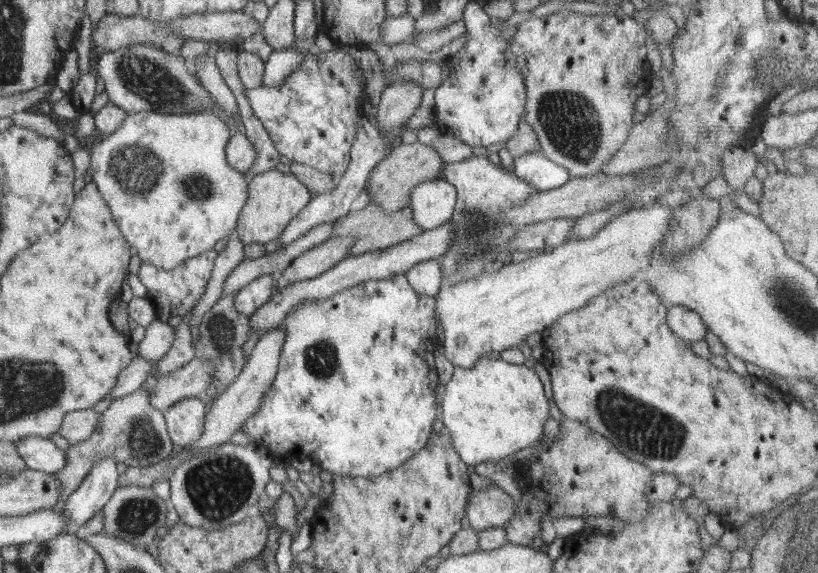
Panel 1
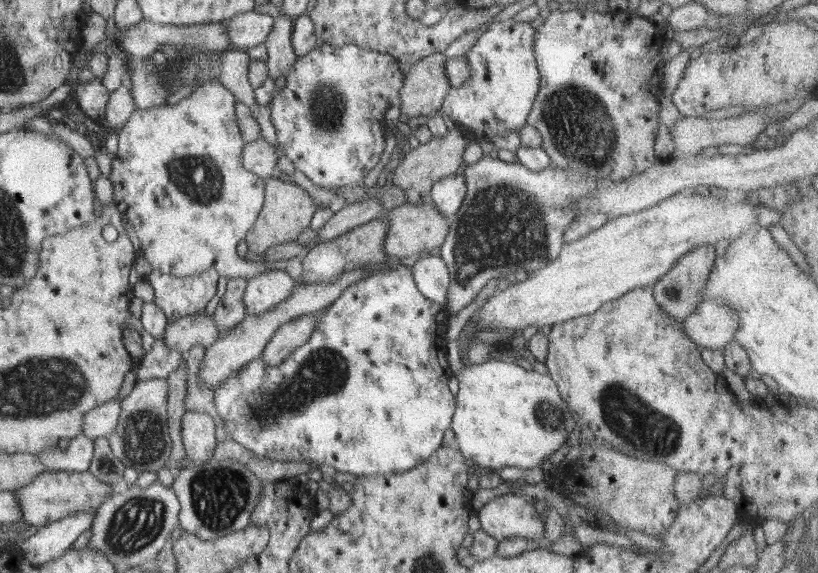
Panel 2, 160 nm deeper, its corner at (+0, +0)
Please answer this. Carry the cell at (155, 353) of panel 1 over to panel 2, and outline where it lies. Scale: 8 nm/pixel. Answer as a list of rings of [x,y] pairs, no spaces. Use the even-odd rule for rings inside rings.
[[[191,315],[169,323],[160,340],[166,342],[168,348],[186,353],[196,345],[202,345],[206,350],[219,338],[218,328],[212,316]]]

